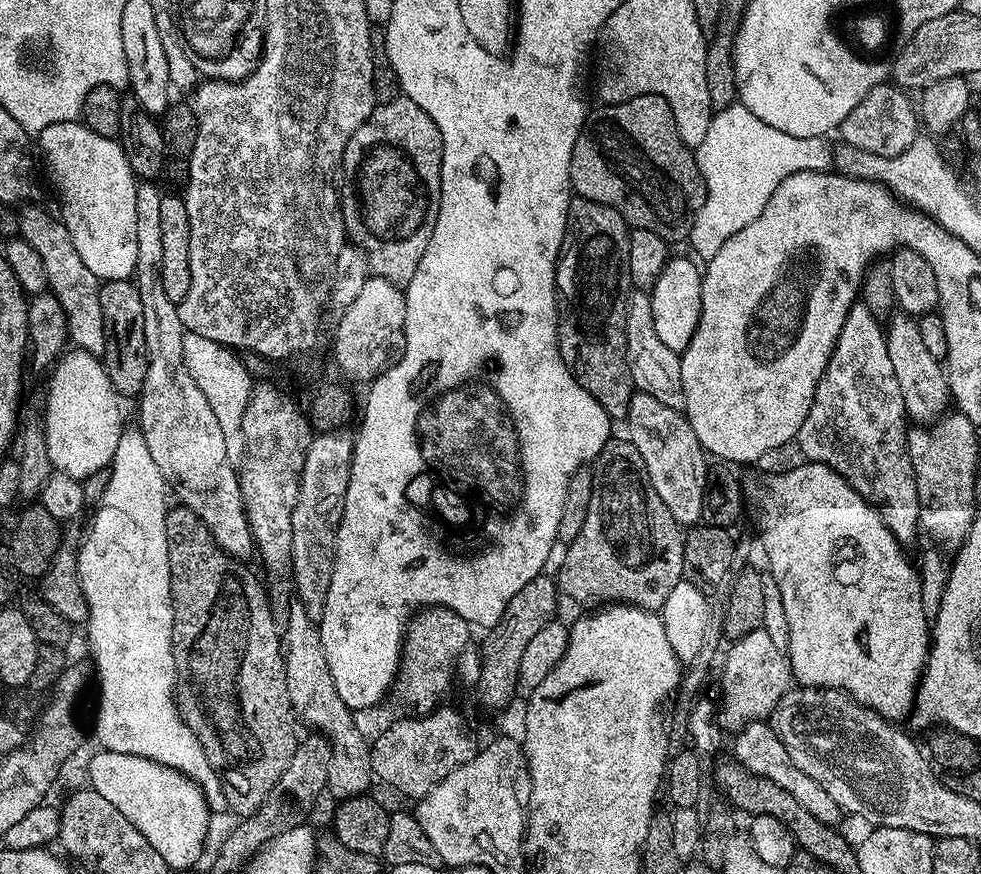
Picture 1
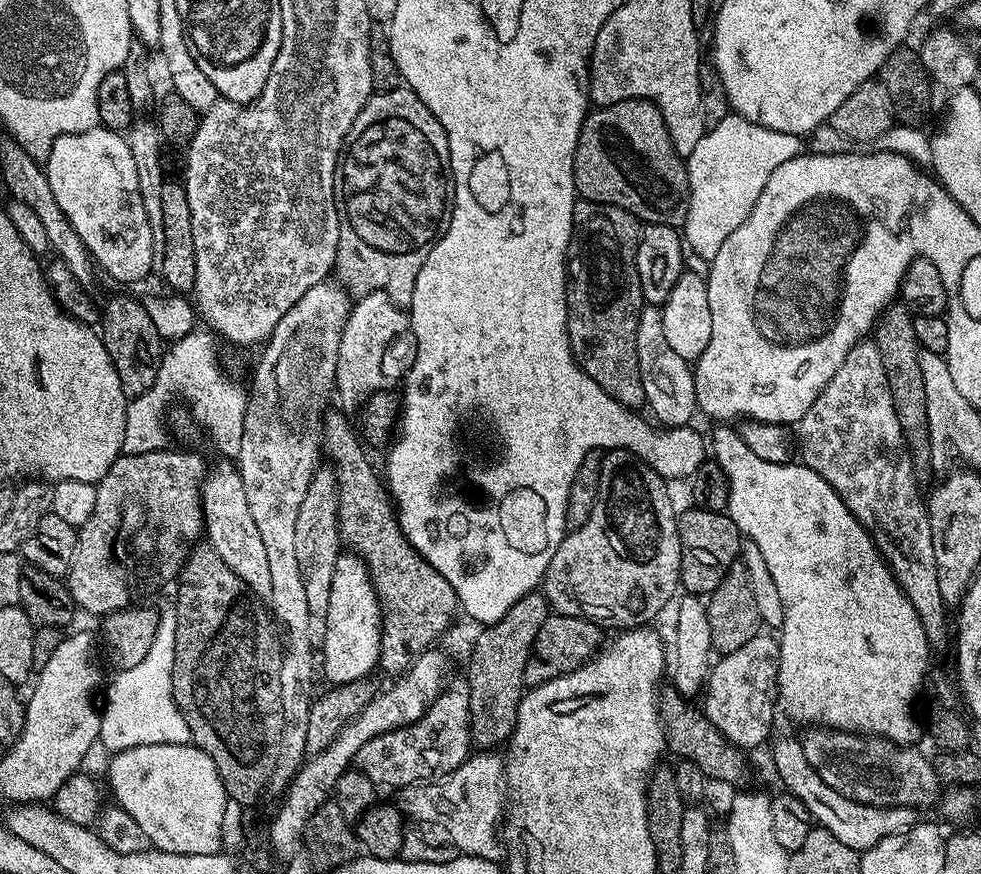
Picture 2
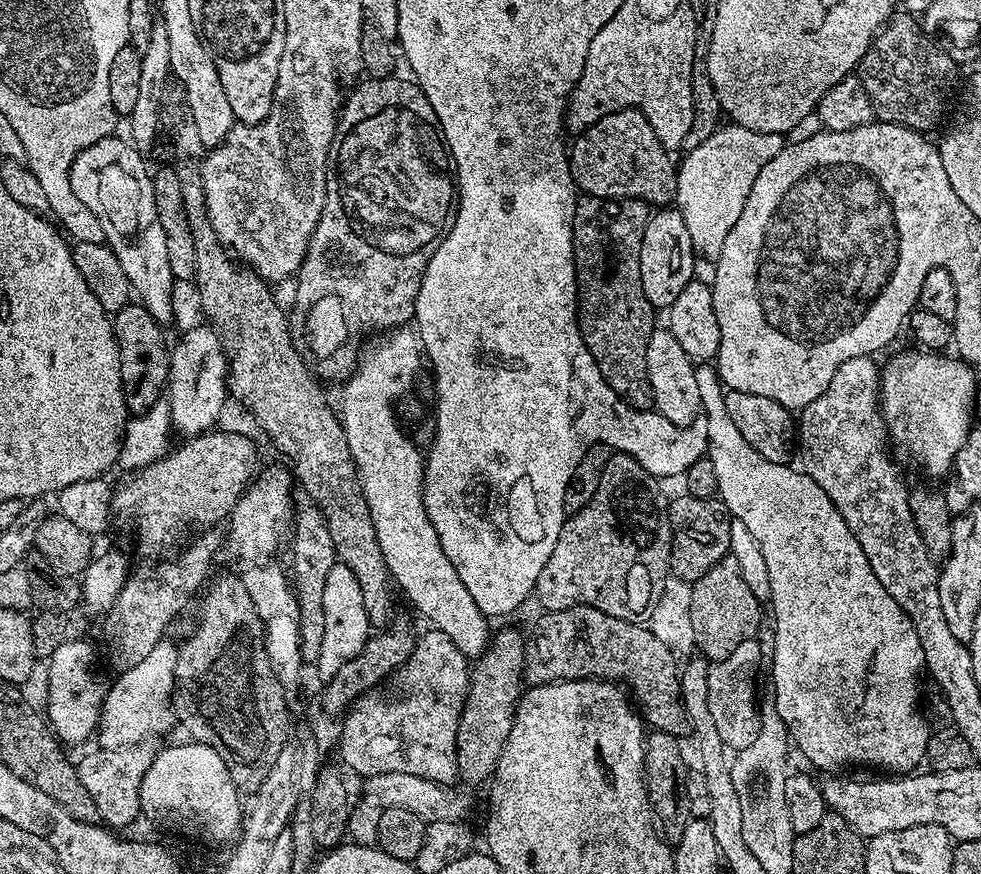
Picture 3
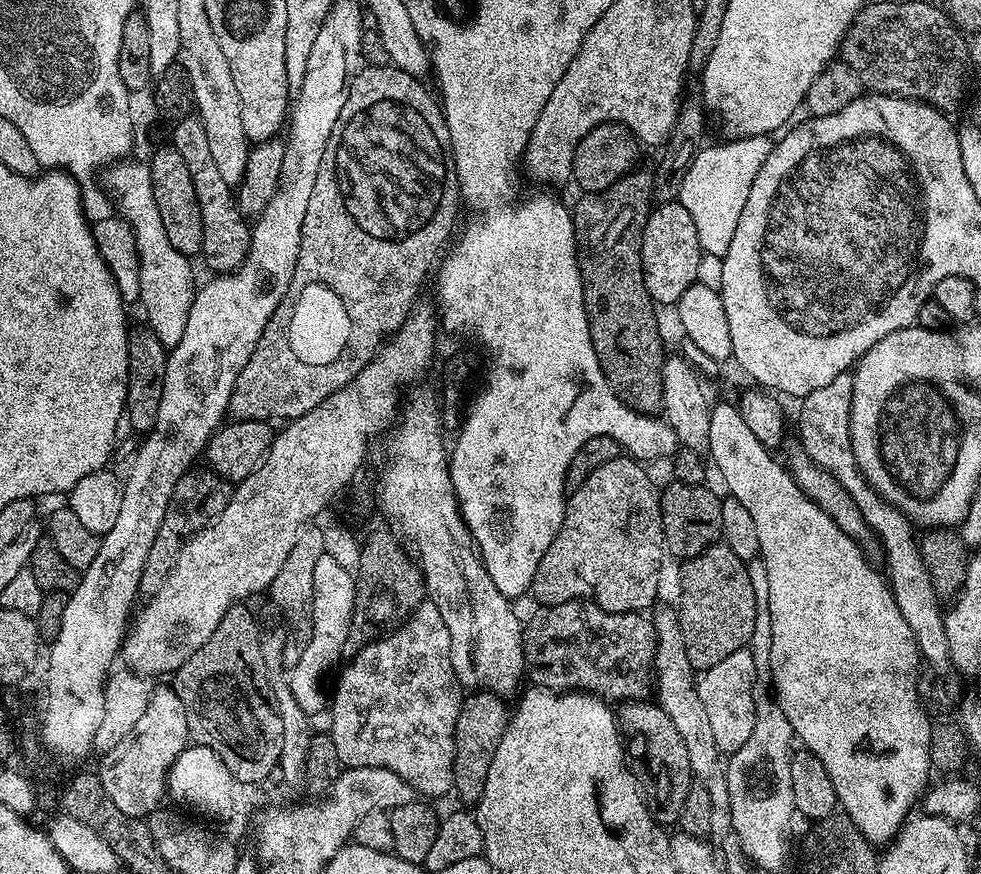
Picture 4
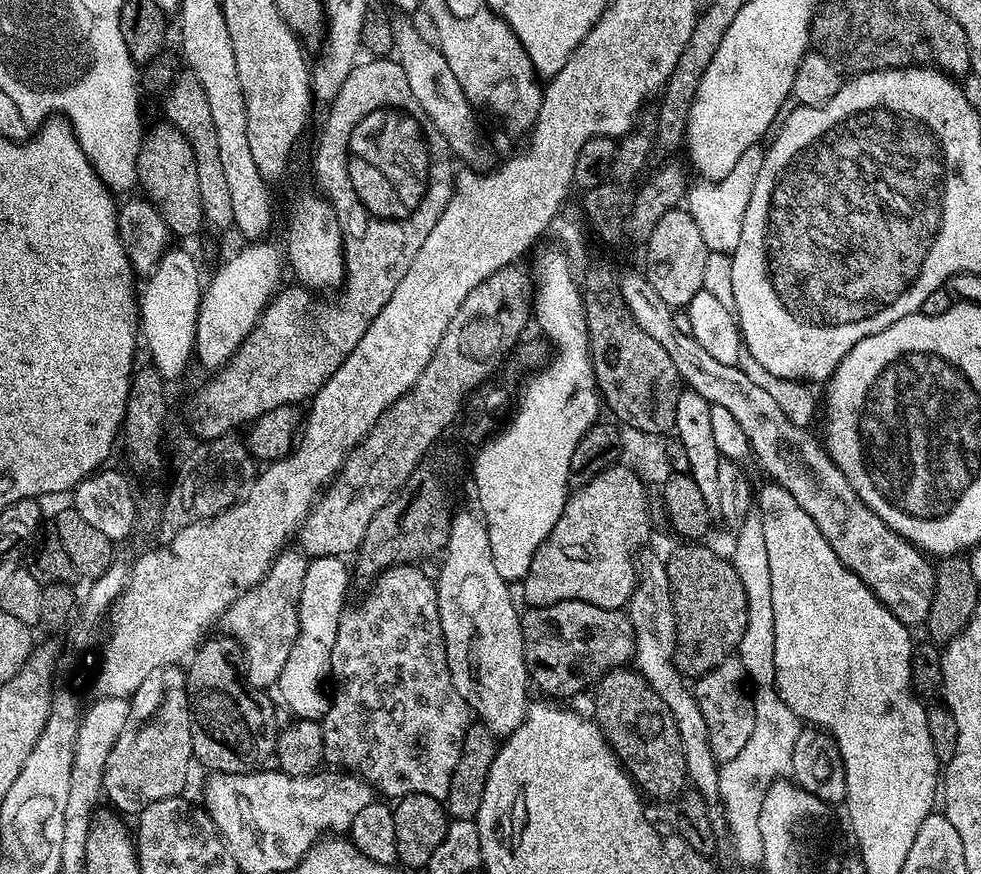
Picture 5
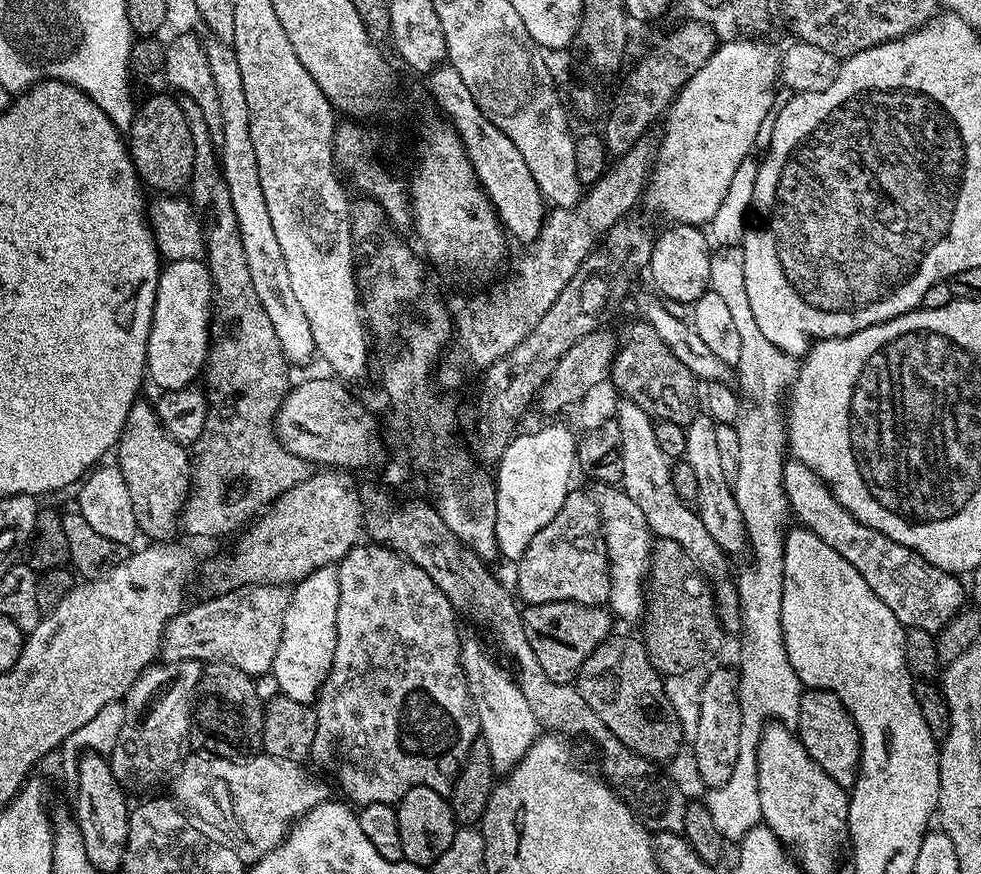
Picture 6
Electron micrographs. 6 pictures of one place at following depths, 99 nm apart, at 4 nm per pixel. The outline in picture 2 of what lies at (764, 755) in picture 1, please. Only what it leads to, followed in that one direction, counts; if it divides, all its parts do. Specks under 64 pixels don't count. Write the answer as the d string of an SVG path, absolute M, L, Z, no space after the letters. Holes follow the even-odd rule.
M799 739L796 740L776 740L772 744L772 764L776 767L776 772L780 775L783 787L806 806L809 816L819 827L830 830L838 842L850 846L858 853L865 853L873 848L878 841L887 836L902 834L910 830L918 823L918 816L910 808L879 808L873 804L863 804L857 800L851 800L834 786L828 786L822 782L820 775L806 762L804 745Z

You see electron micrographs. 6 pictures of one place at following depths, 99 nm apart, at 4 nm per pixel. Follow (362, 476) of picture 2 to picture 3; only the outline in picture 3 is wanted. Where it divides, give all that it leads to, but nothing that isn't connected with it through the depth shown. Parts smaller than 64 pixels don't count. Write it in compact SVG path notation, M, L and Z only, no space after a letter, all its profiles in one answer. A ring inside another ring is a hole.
M184 160L181 164L177 163L175 169L178 182L182 185L182 206L194 234L198 262L194 287L200 295L205 314L213 320L209 321L219 335L220 345L228 355L231 399L248 408L249 414L260 423L261 430L272 439L273 446L292 459L291 467L299 487L300 484L304 487L305 494L312 499L309 501L314 502L326 518L337 561L346 565L350 574L358 578L369 625L383 630L397 615L396 604L392 601L394 581L382 558L378 534L374 534L370 506L366 506L360 476L356 473L356 463L352 461L339 415L333 405L332 408L328 405L328 396L320 389L321 381L316 379L308 384L304 360L292 341L292 332L288 329L283 310L276 305L268 289L271 287L251 268L237 263L218 238L208 217L201 165L197 161L195 164L192 160Z

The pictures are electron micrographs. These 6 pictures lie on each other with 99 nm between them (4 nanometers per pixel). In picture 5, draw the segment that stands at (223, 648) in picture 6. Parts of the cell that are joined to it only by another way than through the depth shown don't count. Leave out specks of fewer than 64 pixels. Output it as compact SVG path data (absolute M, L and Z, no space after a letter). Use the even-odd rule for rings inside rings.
M285 550L276 557L272 569L246 594L234 601L223 616L218 620L219 626L224 628L227 635L233 636L244 648L244 662L248 673L248 682L254 688L272 690L279 685L282 666L286 666L286 658L290 658L290 650L296 644L298 636L298 618L300 617L300 599L302 598L302 582L306 582L306 570L308 569L309 557L299 550Z

